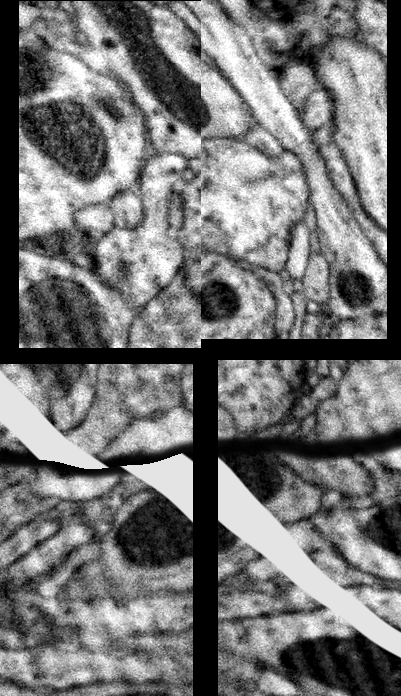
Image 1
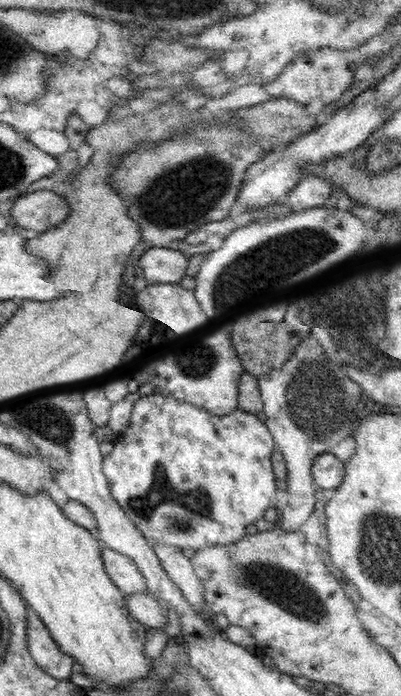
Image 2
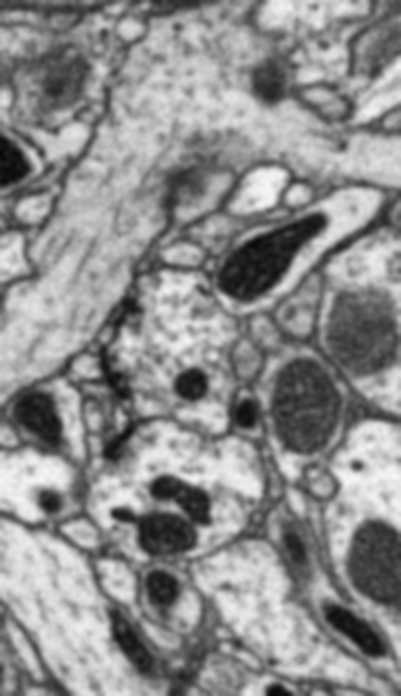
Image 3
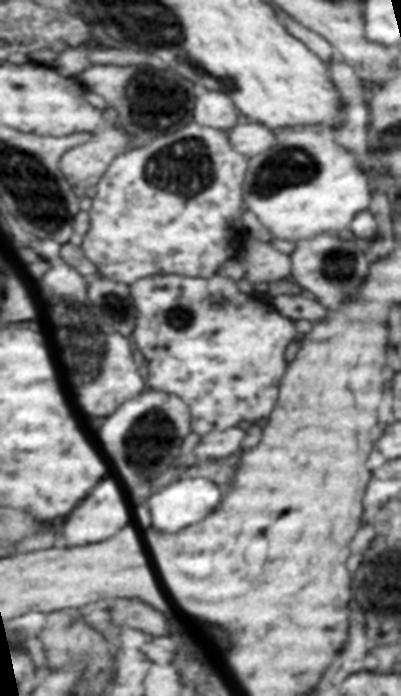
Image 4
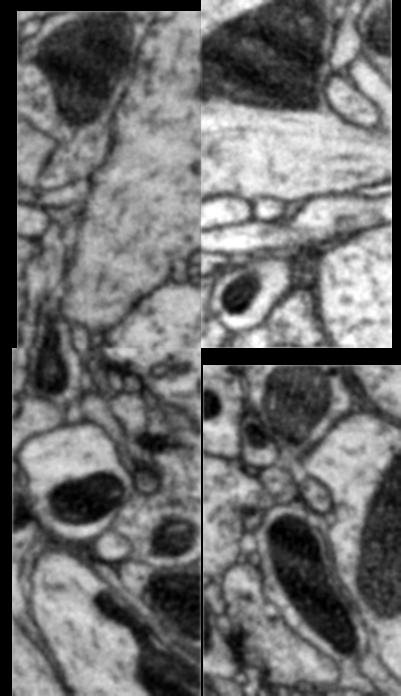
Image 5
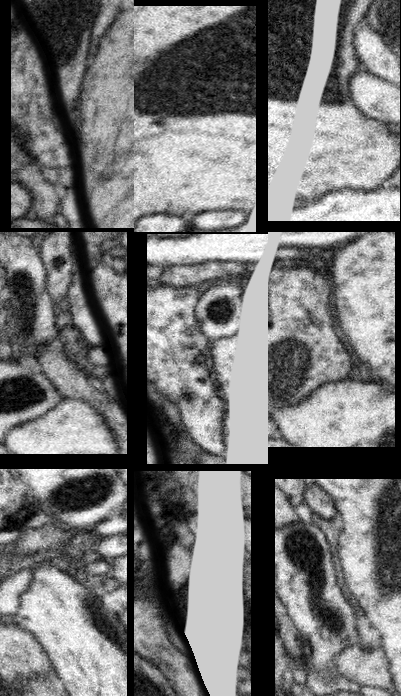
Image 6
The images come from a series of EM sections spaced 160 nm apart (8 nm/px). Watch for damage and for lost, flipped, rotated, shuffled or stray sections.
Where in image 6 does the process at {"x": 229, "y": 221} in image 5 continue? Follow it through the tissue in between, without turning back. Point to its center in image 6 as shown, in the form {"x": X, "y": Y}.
{"x": 154, "y": 227}

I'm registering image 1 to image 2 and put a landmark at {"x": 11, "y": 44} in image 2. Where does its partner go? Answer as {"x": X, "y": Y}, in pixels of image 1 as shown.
{"x": 357, "y": 676}

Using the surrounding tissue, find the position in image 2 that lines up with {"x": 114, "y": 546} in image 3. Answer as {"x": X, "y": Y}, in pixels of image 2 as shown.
{"x": 121, "y": 532}

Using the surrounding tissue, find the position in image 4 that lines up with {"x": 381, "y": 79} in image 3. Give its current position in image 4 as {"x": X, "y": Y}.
{"x": 109, "y": 648}

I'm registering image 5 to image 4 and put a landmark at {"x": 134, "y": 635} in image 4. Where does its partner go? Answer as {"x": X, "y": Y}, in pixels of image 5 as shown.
{"x": 345, "y": 84}

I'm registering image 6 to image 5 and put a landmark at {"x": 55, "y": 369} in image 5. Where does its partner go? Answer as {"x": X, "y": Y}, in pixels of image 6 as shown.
{"x": 32, "y": 352}

